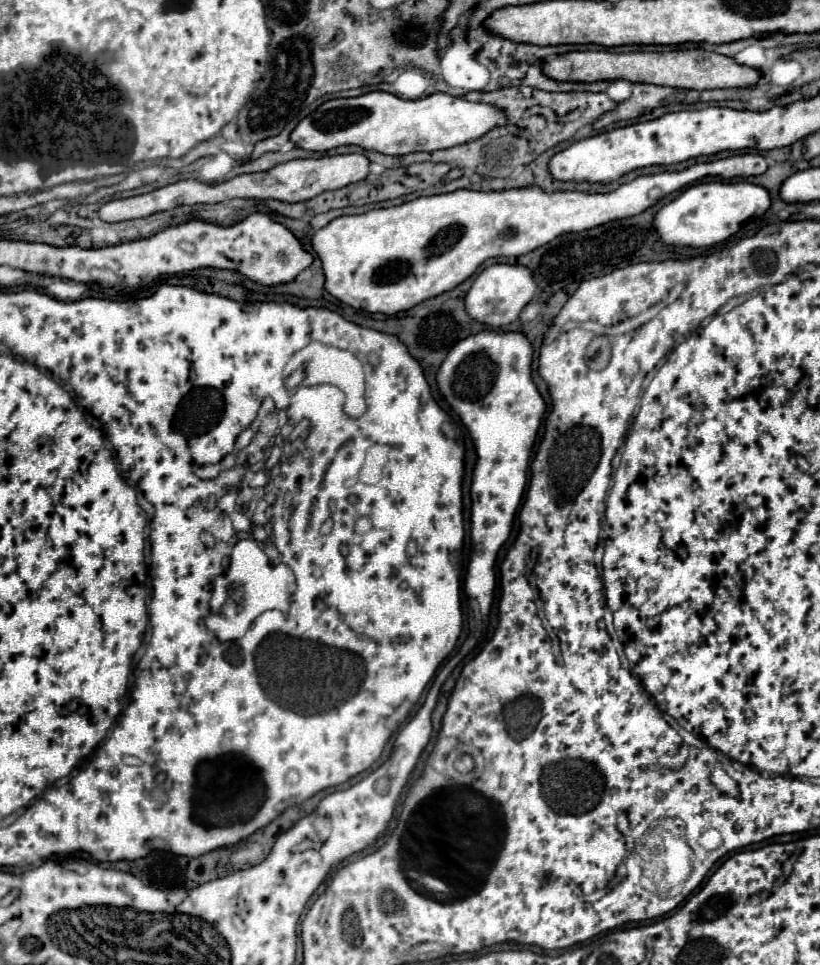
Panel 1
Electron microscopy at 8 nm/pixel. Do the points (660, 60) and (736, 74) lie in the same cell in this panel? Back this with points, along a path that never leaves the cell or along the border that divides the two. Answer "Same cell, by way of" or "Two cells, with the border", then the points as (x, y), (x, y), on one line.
Same cell, by way of (698, 73)

